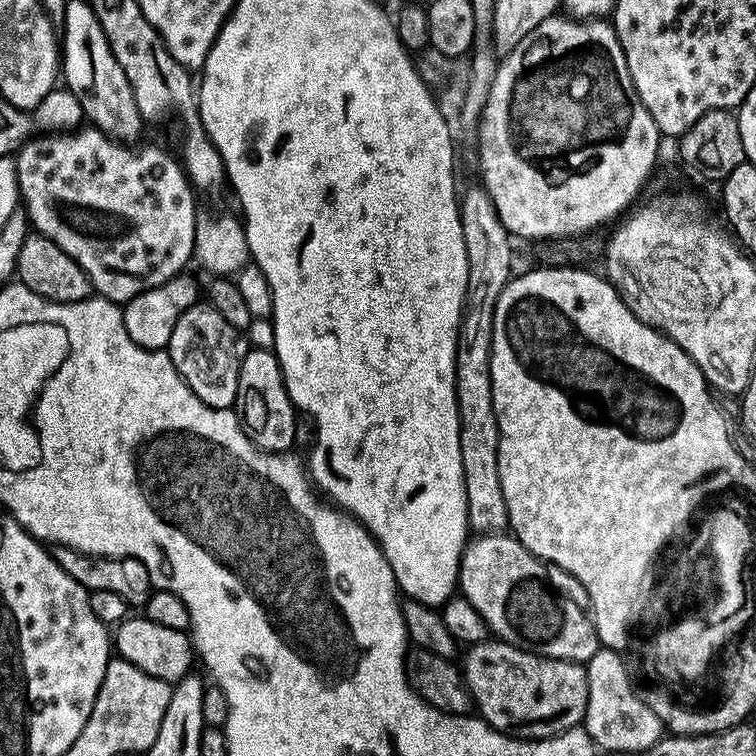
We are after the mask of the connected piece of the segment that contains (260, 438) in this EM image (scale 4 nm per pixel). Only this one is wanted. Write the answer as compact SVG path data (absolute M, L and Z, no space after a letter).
M252 348L246 354L242 362L242 370L238 374L238 415L243 423L245 432L249 438L256 443L256 447L262 452L282 452L287 453L288 448L296 440L296 416L297 409L294 407L290 394L284 385L284 375L280 369L280 364L276 361L275 351L267 348Z

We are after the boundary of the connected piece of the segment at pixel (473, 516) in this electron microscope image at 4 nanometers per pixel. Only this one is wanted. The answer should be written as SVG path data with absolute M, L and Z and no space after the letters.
M482 186L468 188L459 193L462 242L466 242L468 263L468 294L464 302L464 314L460 317L460 333L456 336L456 401L460 419L460 449L462 450L462 474L466 486L466 514L468 526L476 534L500 534L509 527L506 510L506 494L502 494L502 478L498 478L498 442L500 431L494 414L494 394L490 382L490 354L494 334L494 306L498 306L498 294L514 275L512 269L513 237L506 230L498 210L488 191Z

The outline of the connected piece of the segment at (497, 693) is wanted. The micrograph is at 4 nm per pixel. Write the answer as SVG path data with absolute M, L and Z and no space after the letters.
M489 638L481 644L467 649L462 663L462 673L475 711L481 720L499 732L519 734L530 740L547 740L571 728L583 725L588 701L588 670L585 665L569 660L555 660L549 656L539 656L512 644L505 644L499 638Z

